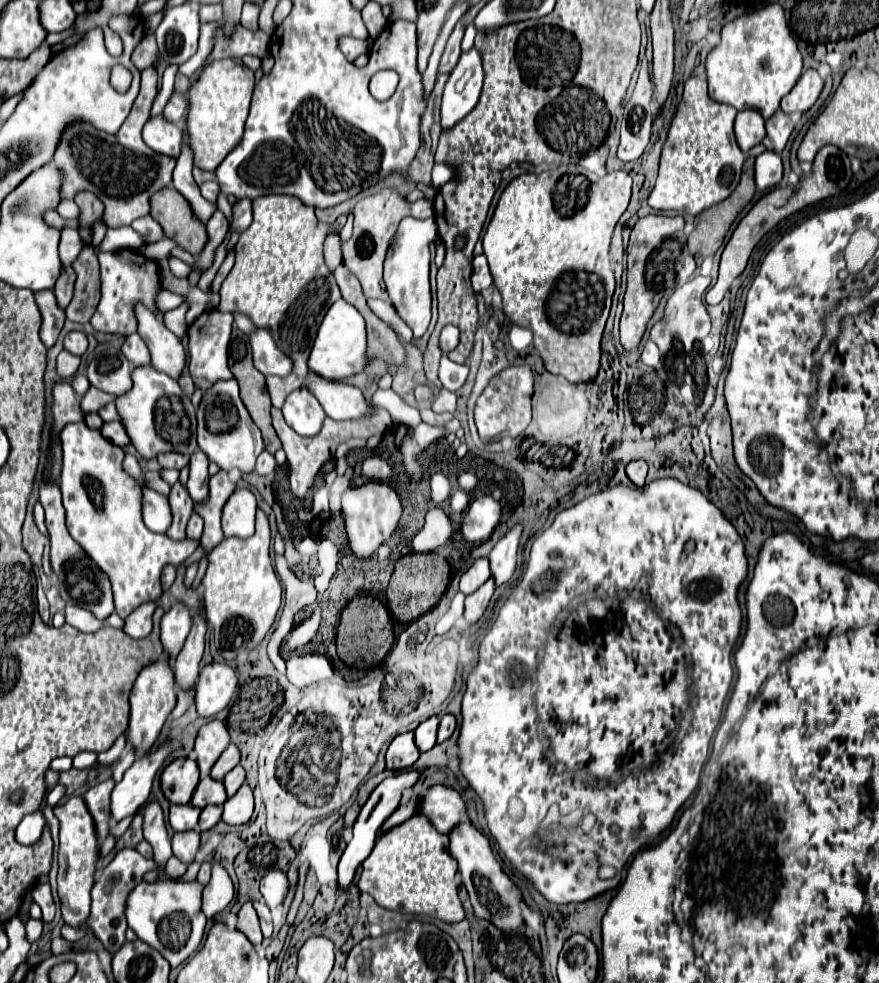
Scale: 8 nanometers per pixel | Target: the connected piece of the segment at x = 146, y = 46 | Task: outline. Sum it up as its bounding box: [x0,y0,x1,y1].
[133,35,157,69]

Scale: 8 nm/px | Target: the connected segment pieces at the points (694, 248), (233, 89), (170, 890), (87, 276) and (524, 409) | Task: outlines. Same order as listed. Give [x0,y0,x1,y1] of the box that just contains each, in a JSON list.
[[689,157,755,257],[187,59,255,171],[125,871,207,967],[67,247,99,324],[474,365,533,443]]

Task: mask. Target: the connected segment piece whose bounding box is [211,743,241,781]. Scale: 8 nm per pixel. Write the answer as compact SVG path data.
M229 745L225 751L223 751L223 755L219 757L219 761L215 763L215 767L211 769L211 777L213 779L223 779L233 767L237 767L239 765L239 761L241 761L241 753L239 753L239 749L237 749L237 745Z

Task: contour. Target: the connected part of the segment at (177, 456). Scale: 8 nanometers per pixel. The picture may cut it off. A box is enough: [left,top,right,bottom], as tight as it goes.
[157,451,189,469]

